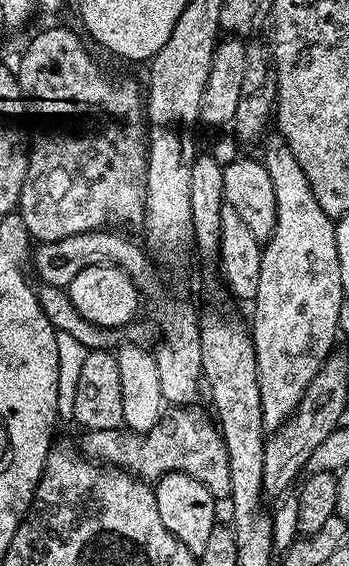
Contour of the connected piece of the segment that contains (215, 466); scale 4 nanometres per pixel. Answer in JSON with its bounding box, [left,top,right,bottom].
[80,407,231,499]

